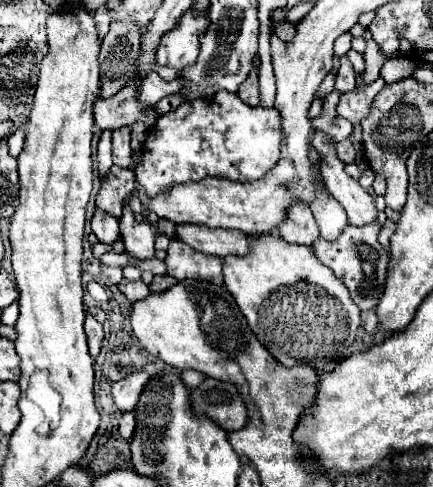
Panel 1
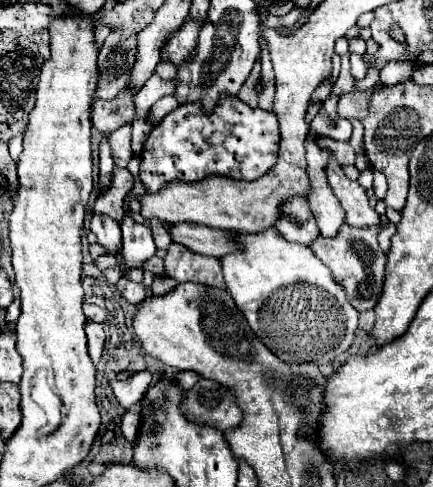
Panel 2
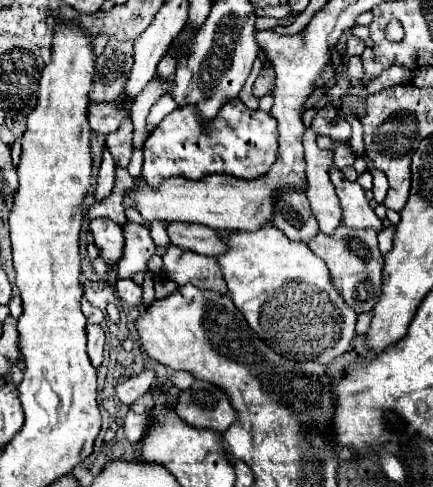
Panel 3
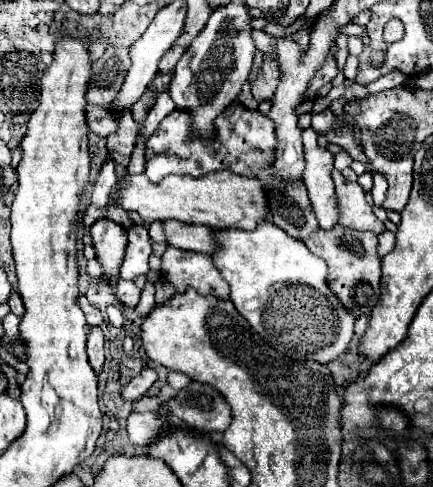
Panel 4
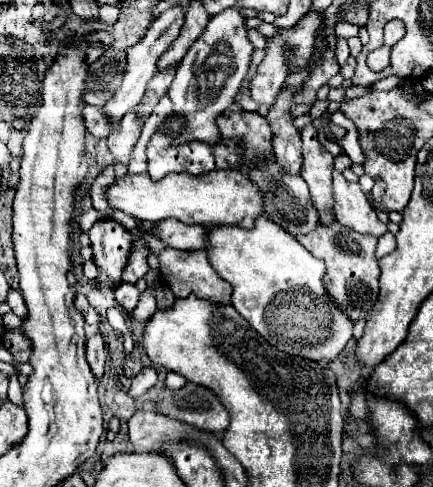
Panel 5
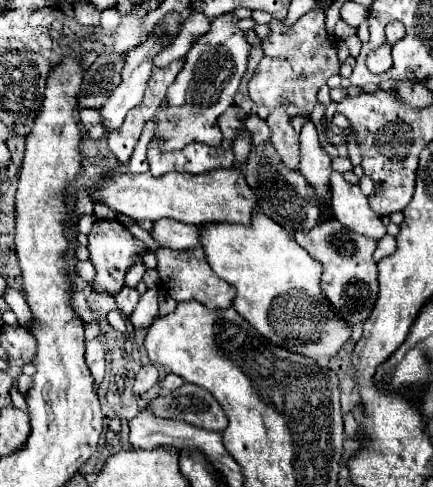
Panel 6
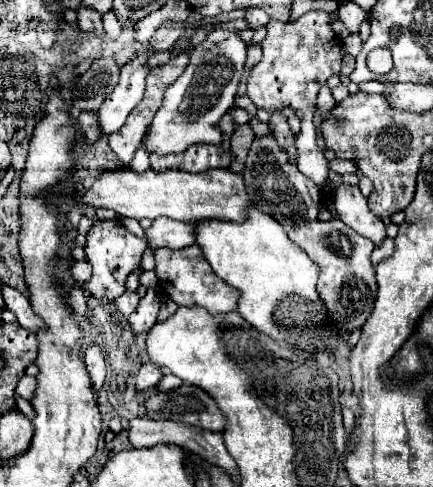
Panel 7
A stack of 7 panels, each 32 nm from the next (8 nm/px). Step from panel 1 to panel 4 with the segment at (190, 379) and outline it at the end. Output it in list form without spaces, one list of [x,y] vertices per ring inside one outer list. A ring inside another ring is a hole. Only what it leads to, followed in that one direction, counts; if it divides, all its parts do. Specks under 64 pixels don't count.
[[[170,372],[168,378],[166,378],[166,382],[168,382],[174,390],[182,390],[182,388],[186,388],[186,384],[190,384],[190,378],[184,376],[184,374],[180,374],[180,372]]]

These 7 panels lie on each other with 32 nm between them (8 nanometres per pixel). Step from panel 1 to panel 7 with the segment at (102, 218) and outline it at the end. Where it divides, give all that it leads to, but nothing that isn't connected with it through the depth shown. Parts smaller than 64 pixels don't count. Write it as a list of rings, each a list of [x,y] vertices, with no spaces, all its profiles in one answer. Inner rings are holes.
[[[100,220],[96,222],[90,232],[86,234],[86,260],[92,266],[92,278],[84,284],[84,290],[90,296],[102,298],[104,302],[114,302],[120,292],[126,290],[126,278],[140,266],[142,252],[146,250],[146,242],[138,236],[134,236],[130,230],[126,230],[118,220]]]

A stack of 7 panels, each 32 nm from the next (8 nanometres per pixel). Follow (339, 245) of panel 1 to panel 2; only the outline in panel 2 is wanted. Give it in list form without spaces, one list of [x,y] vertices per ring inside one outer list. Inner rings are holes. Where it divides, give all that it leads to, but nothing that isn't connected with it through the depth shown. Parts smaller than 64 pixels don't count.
[[[344,224],[340,232],[328,240],[324,236],[318,236],[310,248],[312,252],[330,268],[334,280],[346,290],[348,302],[356,306],[358,312],[370,310],[376,306],[380,294],[382,294],[382,282],[384,282],[384,266],[386,266],[386,254],[378,246],[378,228],[352,228]]]

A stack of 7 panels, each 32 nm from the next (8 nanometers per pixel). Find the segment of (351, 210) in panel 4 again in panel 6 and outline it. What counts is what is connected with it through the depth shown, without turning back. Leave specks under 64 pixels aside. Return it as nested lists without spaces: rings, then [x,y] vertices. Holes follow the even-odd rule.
[[[332,172],[332,212],[336,220],[362,236],[380,240],[386,234],[384,222],[370,210],[360,186],[348,184],[338,172]]]

